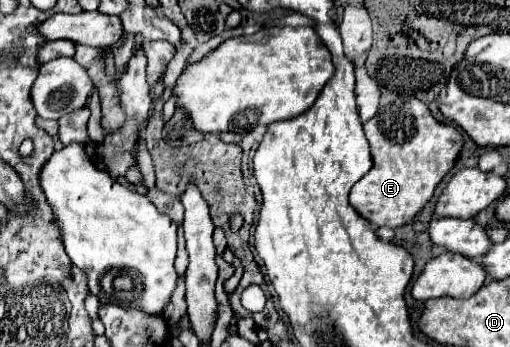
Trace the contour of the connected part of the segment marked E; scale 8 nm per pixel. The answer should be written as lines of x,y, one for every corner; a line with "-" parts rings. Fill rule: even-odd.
417,98
399,108
379,110
363,128
369,134
373,168
351,188
349,202
375,228
399,228
411,222
433,198
435,188
451,172
463,150
463,136
457,128
437,122
427,104

